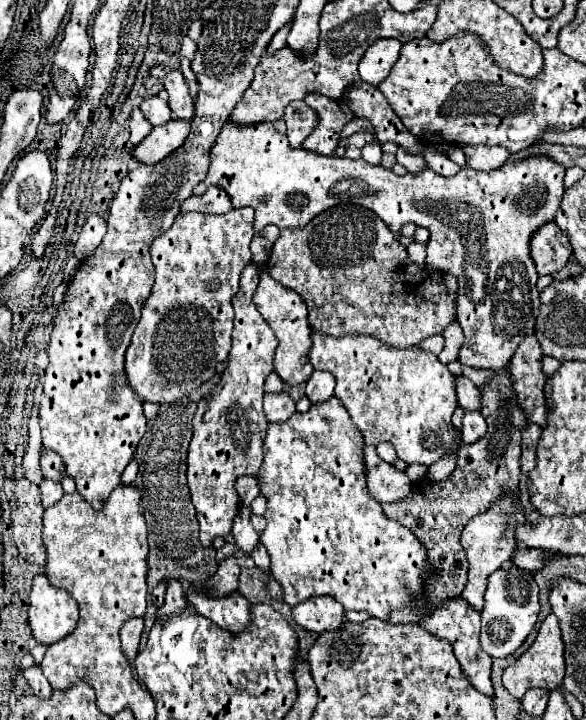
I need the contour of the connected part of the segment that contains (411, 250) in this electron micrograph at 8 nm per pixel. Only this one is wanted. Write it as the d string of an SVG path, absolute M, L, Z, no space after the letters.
M419 242L409 244L407 256L411 264L417 264L417 268L425 268L425 244L419 244Z

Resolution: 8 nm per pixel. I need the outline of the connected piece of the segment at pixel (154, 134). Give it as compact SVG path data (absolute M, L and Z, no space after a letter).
M169 120L161 126L155 126L149 136L135 146L133 156L145 164L155 164L185 142L189 128L191 122L187 120Z

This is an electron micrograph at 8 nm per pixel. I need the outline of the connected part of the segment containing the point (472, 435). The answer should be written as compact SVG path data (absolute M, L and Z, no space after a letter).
M465 412L463 416L463 424L461 424L461 434L463 434L463 442L471 444L477 442L487 430L485 418L481 412Z

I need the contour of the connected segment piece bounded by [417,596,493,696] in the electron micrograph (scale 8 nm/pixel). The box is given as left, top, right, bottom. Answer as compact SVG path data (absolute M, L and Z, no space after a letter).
M455 596L453 600L445 600L445 604L437 604L437 608L433 608L433 612L429 612L427 616L421 616L417 626L425 628L429 634L433 634L441 640L449 640L469 682L483 694L493 696L491 658L479 646L479 628L481 628L479 622L481 622L481 612L477 612L475 608L469 608L469 604L465 604L463 596Z

